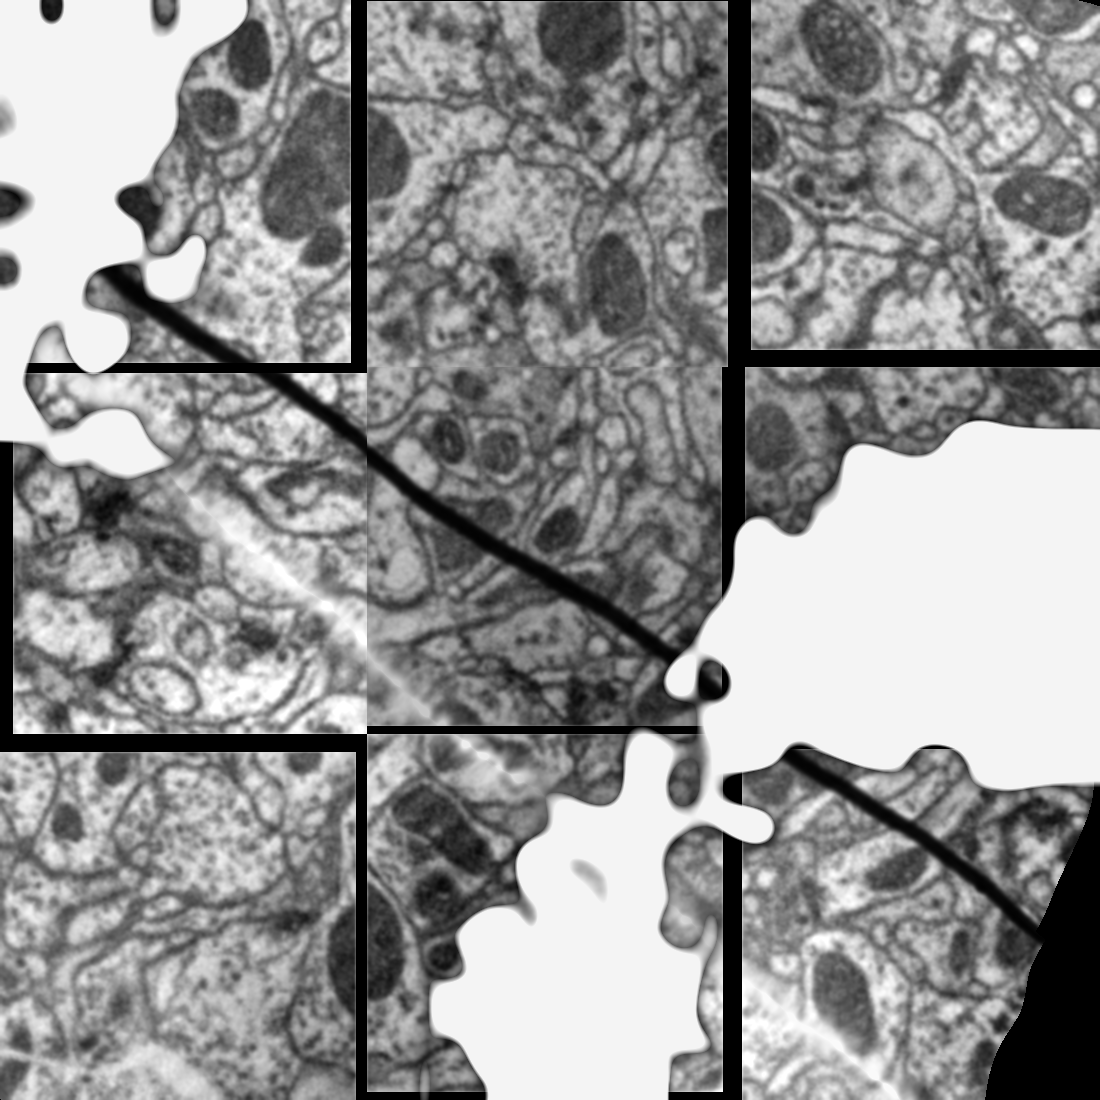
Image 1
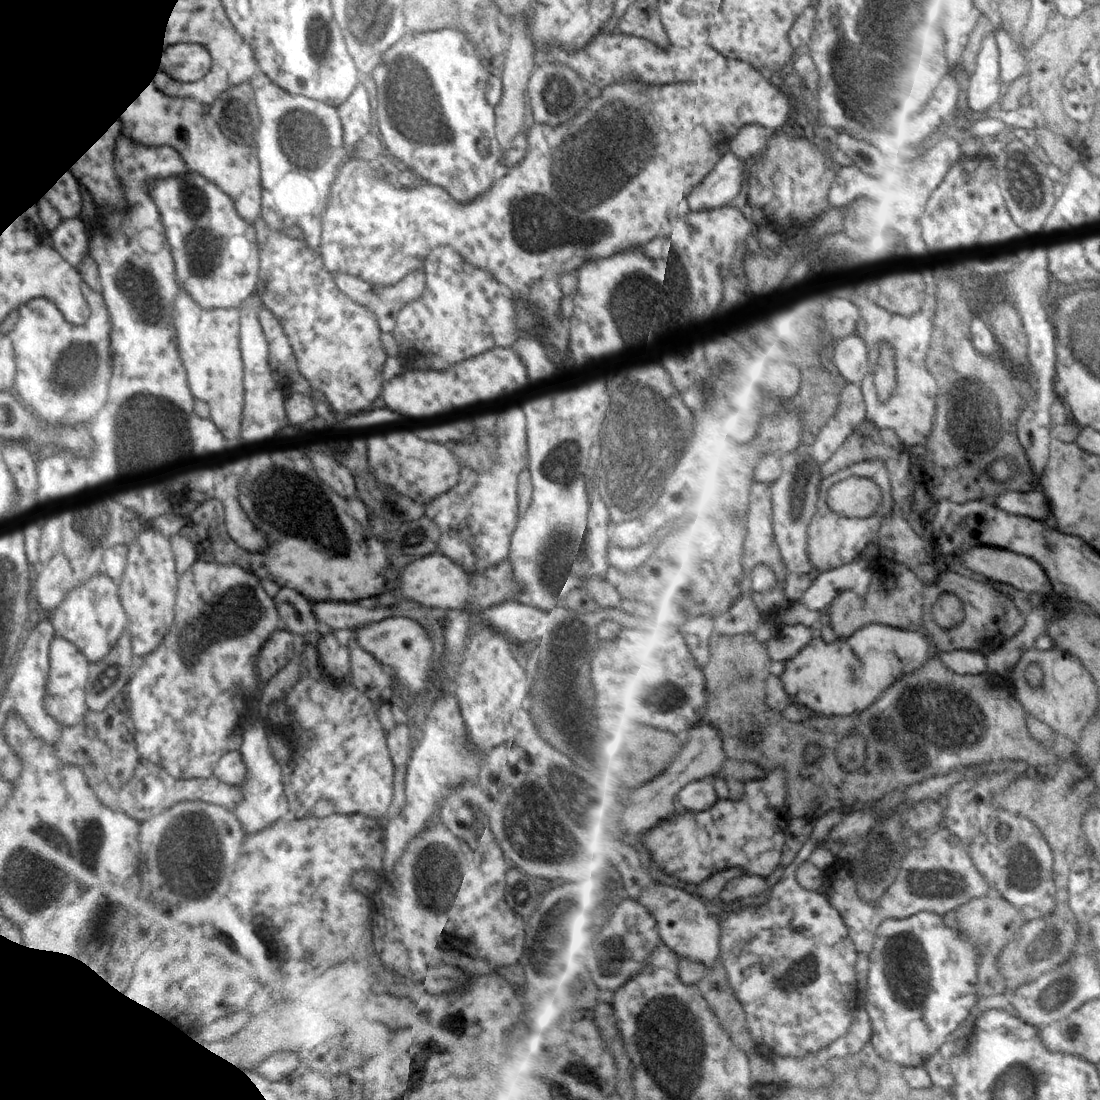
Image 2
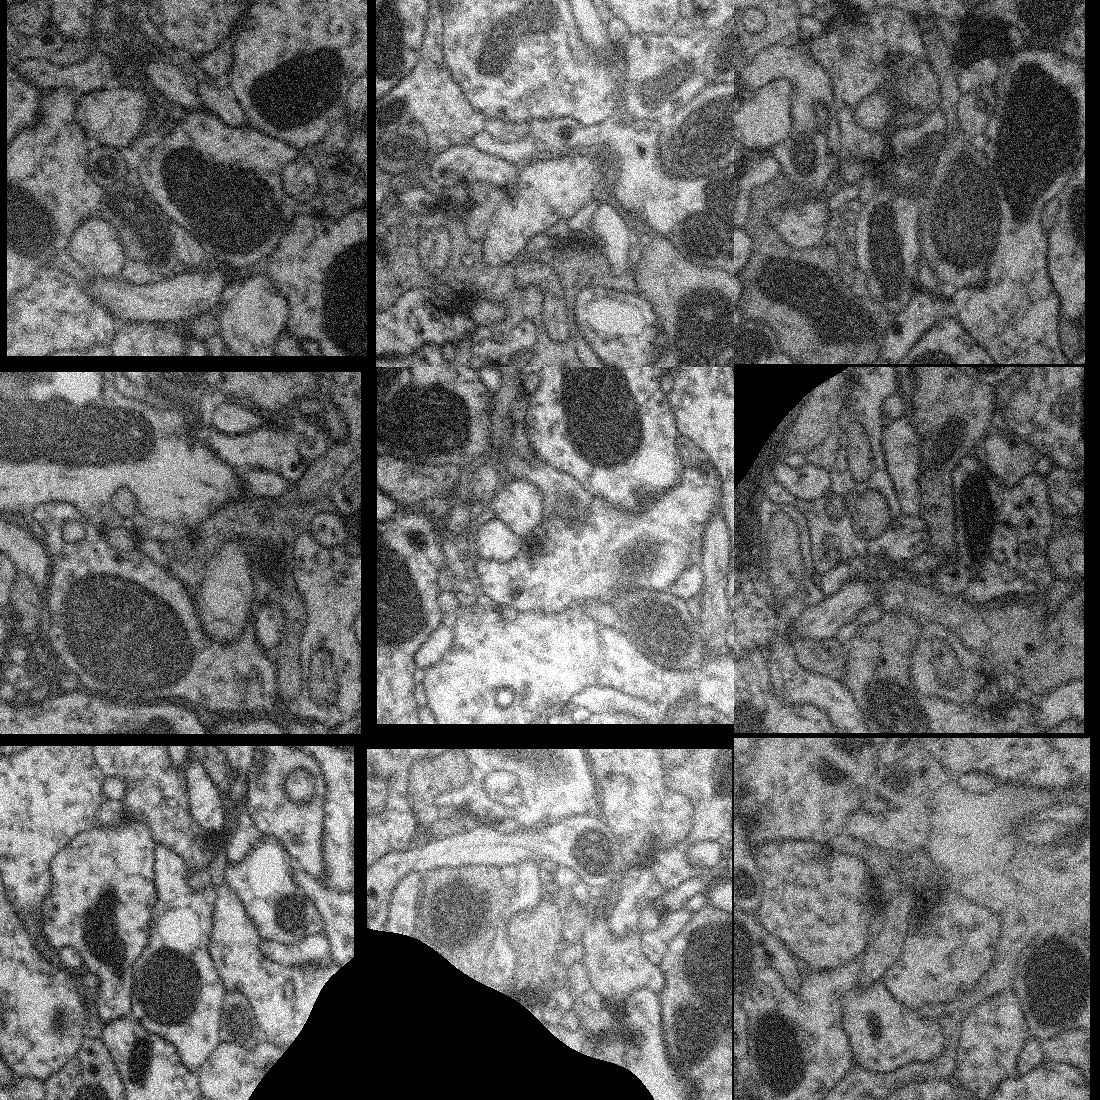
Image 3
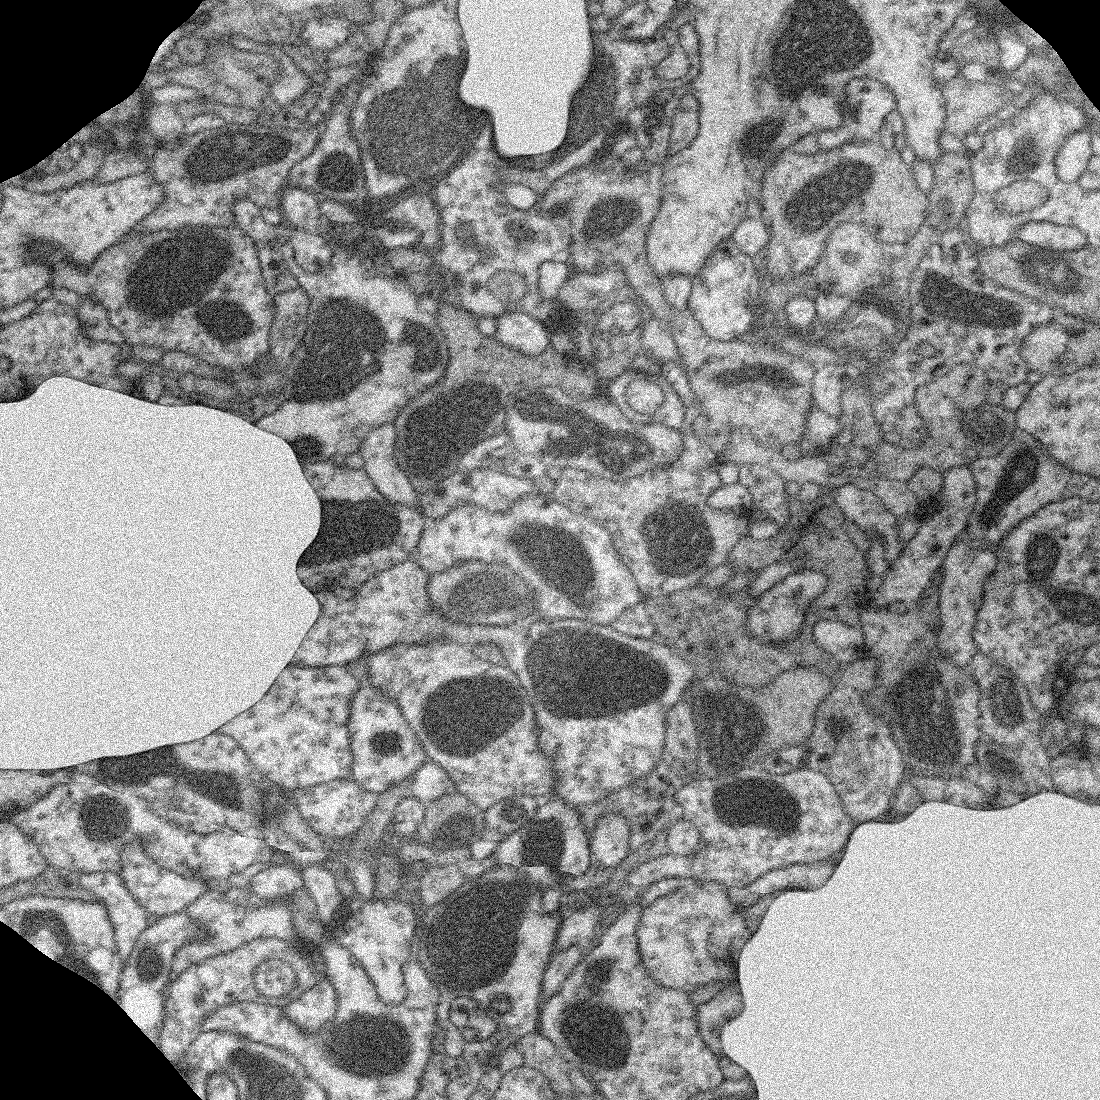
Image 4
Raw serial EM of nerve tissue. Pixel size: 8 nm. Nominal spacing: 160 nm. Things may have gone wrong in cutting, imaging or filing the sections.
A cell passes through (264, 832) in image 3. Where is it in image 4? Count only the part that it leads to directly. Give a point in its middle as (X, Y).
(195, 993)

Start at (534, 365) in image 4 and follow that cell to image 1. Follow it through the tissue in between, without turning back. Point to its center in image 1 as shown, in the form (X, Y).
(496, 375)

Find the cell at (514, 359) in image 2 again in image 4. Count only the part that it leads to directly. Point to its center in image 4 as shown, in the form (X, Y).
(385, 751)

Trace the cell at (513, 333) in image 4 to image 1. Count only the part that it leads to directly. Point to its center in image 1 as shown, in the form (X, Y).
(612, 431)

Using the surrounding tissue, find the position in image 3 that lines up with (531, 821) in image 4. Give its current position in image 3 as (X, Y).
(117, 149)

